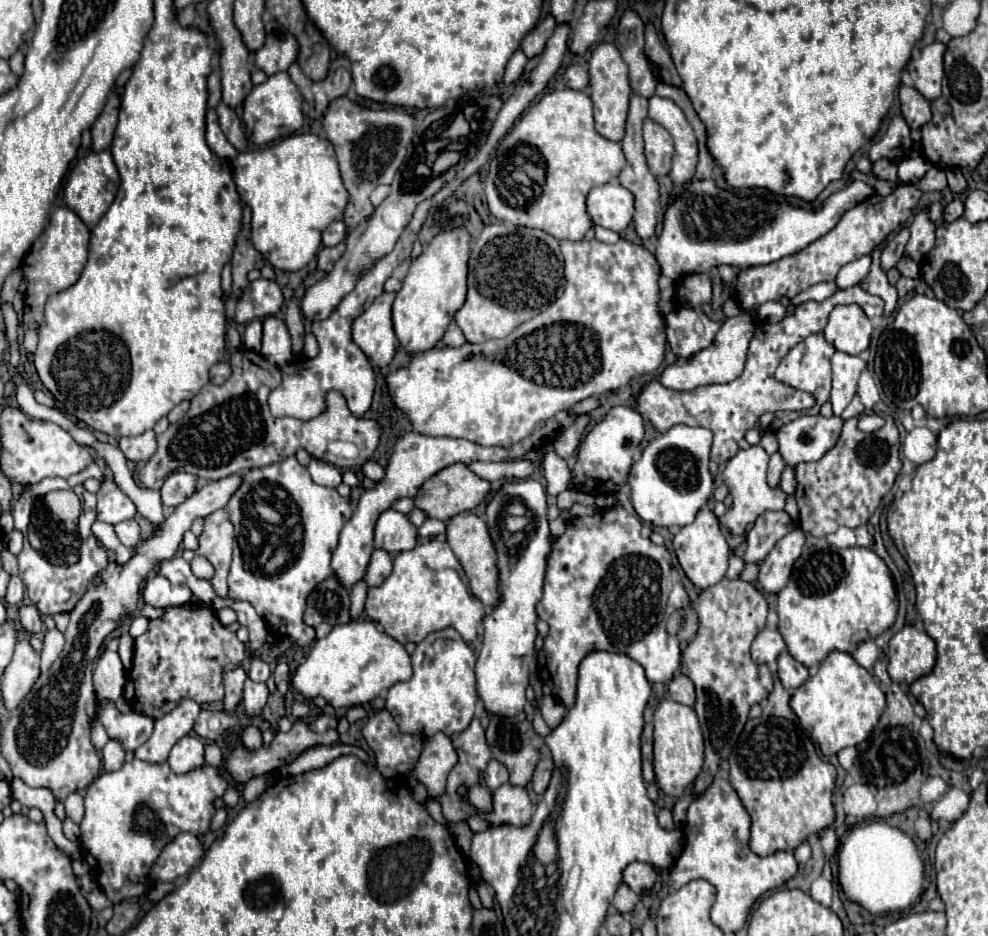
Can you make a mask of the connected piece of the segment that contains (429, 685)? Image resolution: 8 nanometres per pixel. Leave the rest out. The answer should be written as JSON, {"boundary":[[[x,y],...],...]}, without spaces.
{"boundary":[[[453,629],[451,639],[425,639],[417,645],[413,659],[413,677],[407,683],[397,683],[389,689],[385,709],[393,715],[401,731],[409,731],[421,739],[429,739],[435,733],[461,733],[469,727],[477,703],[475,693],[475,655],[471,647]]]}

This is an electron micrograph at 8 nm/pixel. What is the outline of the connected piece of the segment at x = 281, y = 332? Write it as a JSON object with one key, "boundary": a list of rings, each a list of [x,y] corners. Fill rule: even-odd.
{"boundary":[[[265,317],[263,319],[263,345],[261,355],[265,361],[277,365],[279,369],[291,363],[293,351],[291,351],[291,335],[287,331],[287,325],[279,317]]]}

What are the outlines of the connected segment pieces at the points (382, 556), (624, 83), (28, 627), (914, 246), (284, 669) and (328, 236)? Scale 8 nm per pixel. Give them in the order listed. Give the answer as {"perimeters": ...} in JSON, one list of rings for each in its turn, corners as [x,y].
{"perimeters":[[[[375,549],[371,555],[371,561],[367,565],[367,573],[365,573],[365,583],[369,587],[377,587],[381,585],[387,577],[391,575],[391,555],[383,549]]],[[[599,43],[589,59],[589,79],[591,79],[591,99],[595,111],[595,129],[609,141],[621,141],[625,135],[625,119],[629,107],[629,69],[621,59],[621,53],[611,43]]],[[[33,605],[19,607],[19,621],[21,621],[25,633],[29,633],[29,635],[37,635],[43,631],[43,619],[41,619],[37,607],[33,607]]],[[[921,211],[919,215],[915,215],[909,231],[911,231],[911,237],[905,245],[903,257],[921,261],[931,251],[931,247],[935,243],[935,225],[929,221],[927,211]]],[[[277,663],[275,671],[273,671],[273,679],[275,679],[275,683],[277,683],[277,691],[285,697],[287,691],[289,691],[289,685],[291,685],[289,665],[287,665],[287,663]]],[[[333,221],[325,231],[323,231],[323,245],[325,247],[333,247],[337,243],[341,243],[347,235],[347,227],[343,221]]]]}

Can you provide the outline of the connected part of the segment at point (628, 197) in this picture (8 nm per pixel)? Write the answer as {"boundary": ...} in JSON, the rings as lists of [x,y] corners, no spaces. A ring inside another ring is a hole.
{"boundary":[[[617,181],[595,187],[587,195],[587,211],[595,225],[621,233],[633,221],[633,193]]]}

